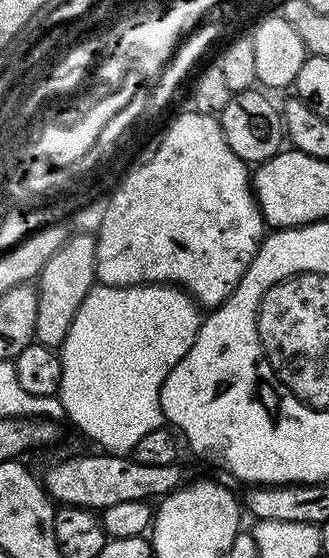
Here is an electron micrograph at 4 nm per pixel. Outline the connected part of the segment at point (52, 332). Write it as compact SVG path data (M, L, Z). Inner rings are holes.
M73 232L68 241L62 243L62 247L54 251L54 255L50 255L44 270L40 272L36 289L38 311L35 340L46 347L59 350L70 331L70 323L74 323L74 315L78 315L78 307L82 307L82 299L86 299L95 284L96 238L91 233Z

